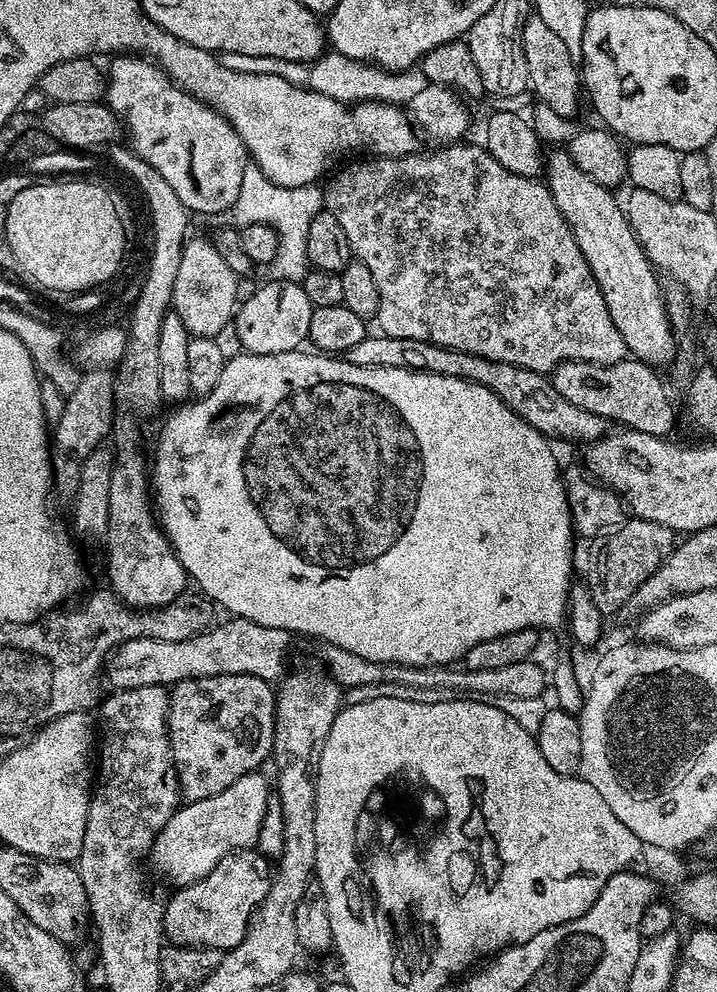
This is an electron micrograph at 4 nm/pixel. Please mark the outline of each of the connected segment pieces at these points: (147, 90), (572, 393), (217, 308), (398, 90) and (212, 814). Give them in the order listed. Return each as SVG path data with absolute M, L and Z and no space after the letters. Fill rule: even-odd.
M128 54L117 55L113 60L116 61L113 62L112 69L107 69L106 72L106 103L113 112L122 114L126 121L126 132L132 135L131 147L135 155L145 160L149 169L164 180L166 186L174 190L174 194L178 194L189 213L205 212L208 216L215 212L227 213L238 198L243 170L250 160L242 138L238 138L235 130L213 108L173 84L172 79L158 64L147 58L133 58Z
M625 358L617 364L562 360L552 369L550 379L566 402L574 402L574 406L582 406L582 410L590 410L590 414L598 414L603 420L617 420L620 423L617 425L633 432L664 438L669 435L676 416L678 420L678 408L672 405L656 372L659 371L654 370L653 365L635 358Z
M192 240L185 243L182 262L178 262L178 278L174 278L172 305L174 315L182 318L189 337L219 337L224 327L231 325L236 303L236 278L230 266L222 260L221 254L209 240Z
M335 50L325 51L317 60L311 61L308 70L307 87L345 102L411 102L426 84L424 74L419 70L389 70Z
M260 770L251 772L238 778L234 786L226 786L222 794L177 807L150 849L157 874L165 876L172 886L185 888L210 874L212 867L228 853L251 849L260 837L262 820L270 803L270 780L262 773Z

